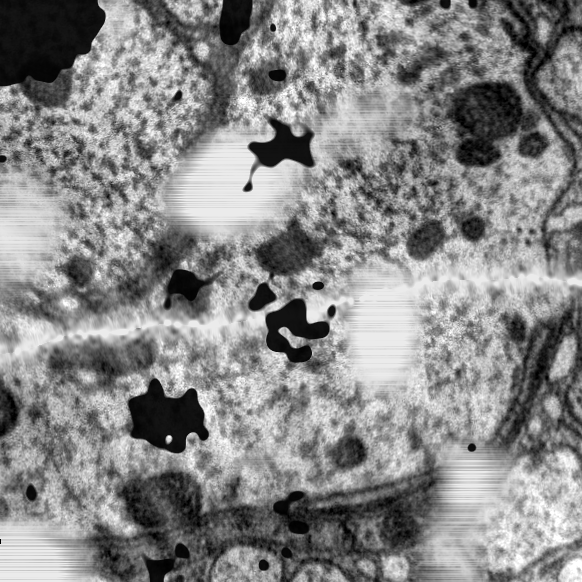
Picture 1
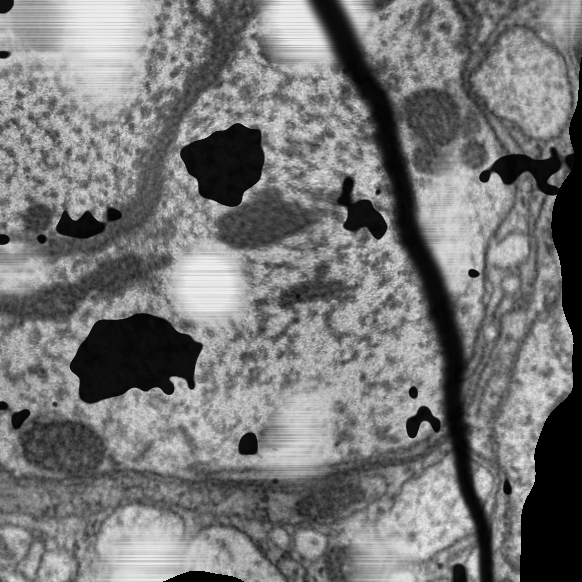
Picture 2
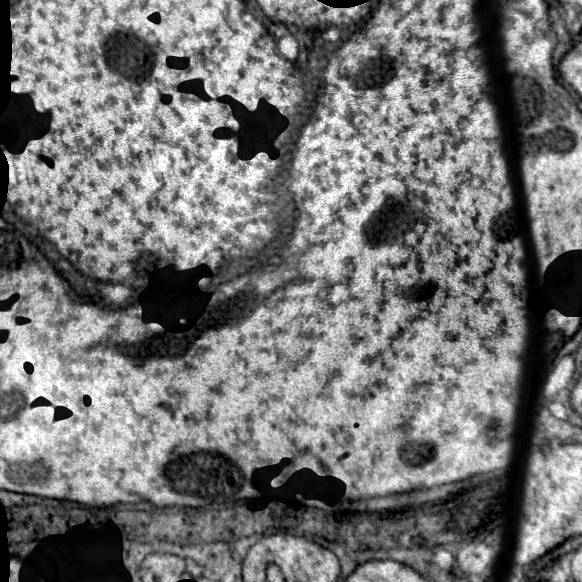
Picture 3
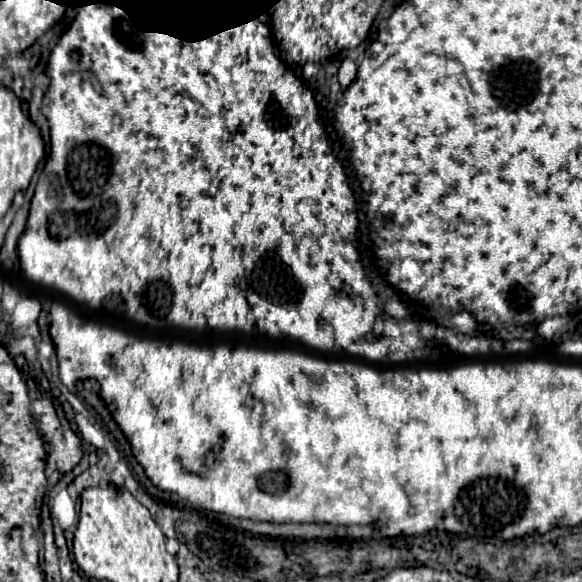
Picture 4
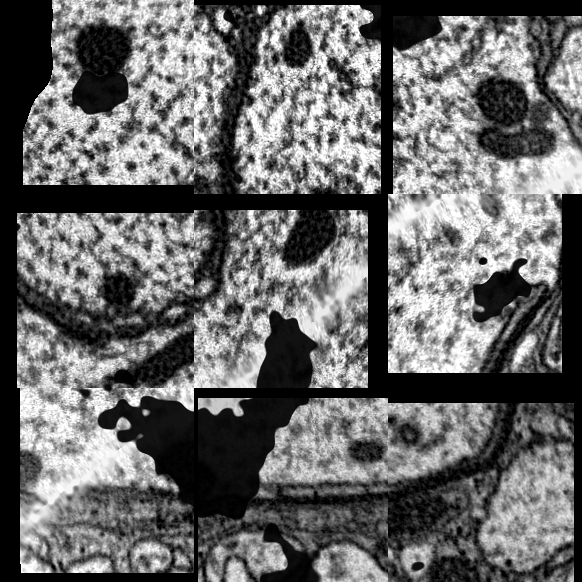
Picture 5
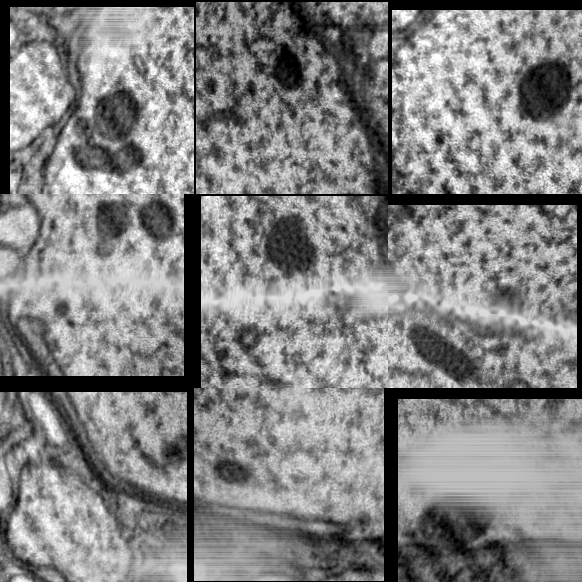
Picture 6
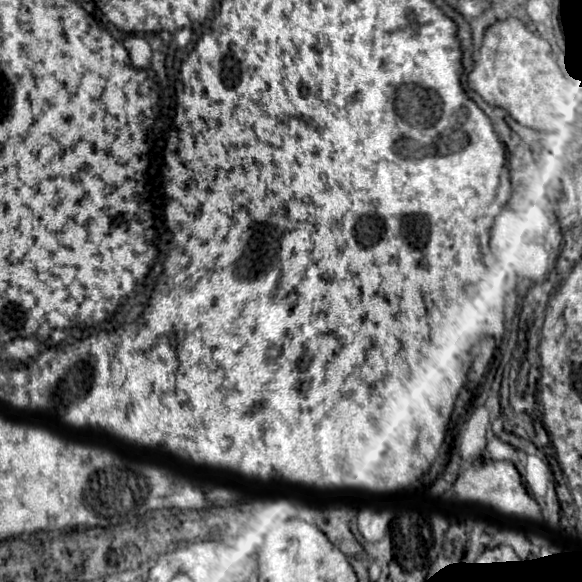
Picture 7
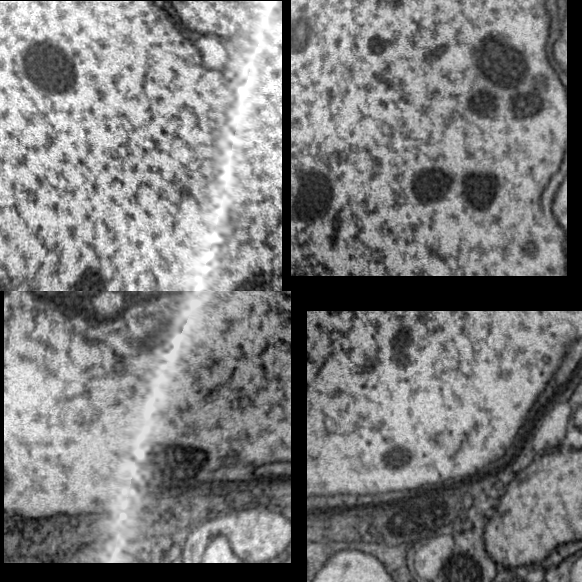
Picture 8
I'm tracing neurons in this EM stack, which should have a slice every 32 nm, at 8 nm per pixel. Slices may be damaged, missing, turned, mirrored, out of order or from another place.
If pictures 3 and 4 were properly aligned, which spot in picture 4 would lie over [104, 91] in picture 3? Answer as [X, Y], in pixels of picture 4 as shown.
[546, 119]

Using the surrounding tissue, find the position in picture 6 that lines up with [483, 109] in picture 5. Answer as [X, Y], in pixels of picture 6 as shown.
[135, 127]

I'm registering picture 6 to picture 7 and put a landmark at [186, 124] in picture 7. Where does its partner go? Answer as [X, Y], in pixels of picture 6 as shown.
[341, 115]

